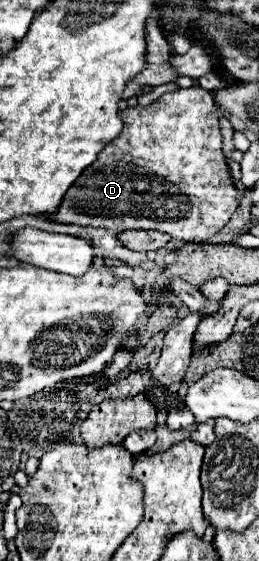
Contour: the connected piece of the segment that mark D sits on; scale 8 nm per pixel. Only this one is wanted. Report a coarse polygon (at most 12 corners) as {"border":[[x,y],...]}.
{"border":[[198,85],[124,131],[54,223],[212,239],[238,209]]}

